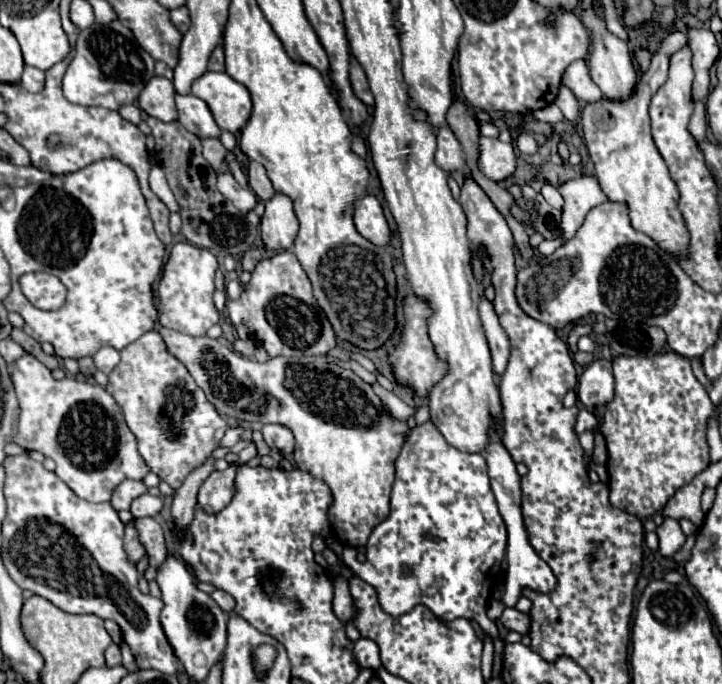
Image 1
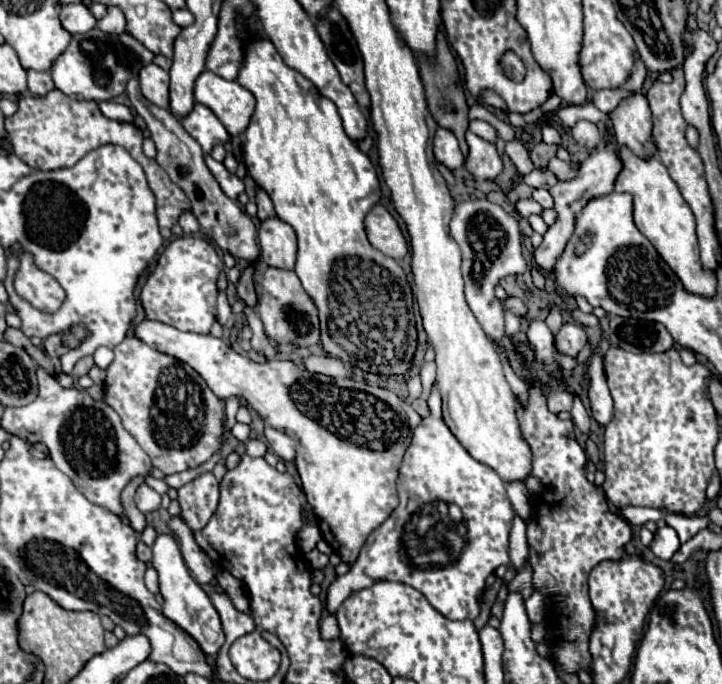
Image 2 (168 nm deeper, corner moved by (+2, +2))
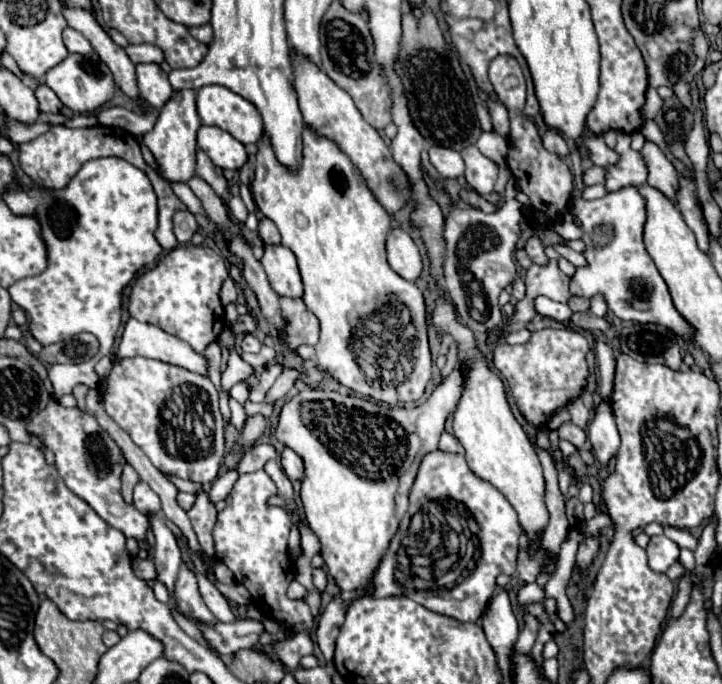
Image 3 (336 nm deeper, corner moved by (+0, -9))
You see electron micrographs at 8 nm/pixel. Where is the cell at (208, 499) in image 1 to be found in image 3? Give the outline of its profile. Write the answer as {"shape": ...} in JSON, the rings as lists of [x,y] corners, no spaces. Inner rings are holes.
{"shape":[[[205,490],[197,492],[197,500],[191,506],[191,510],[187,512],[187,516],[193,524],[193,530],[201,548],[203,548],[203,552],[213,556],[212,530],[215,518],[217,518],[217,510],[215,510],[215,504],[209,500],[209,494]]]}

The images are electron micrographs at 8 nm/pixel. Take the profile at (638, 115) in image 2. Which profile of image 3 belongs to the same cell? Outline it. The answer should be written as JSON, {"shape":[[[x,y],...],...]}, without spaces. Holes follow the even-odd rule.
{"shape":[[[645,140],[643,148],[641,148],[641,156],[643,156],[643,160],[647,164],[647,170],[649,170],[649,178],[647,178],[649,186],[661,190],[665,196],[669,196],[671,200],[675,200],[677,170],[671,164],[671,160],[651,140]]]}

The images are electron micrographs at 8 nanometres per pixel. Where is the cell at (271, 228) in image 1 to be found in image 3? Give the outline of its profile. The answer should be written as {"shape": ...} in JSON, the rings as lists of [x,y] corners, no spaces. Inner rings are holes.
{"shape":[[[283,244],[265,246],[265,254],[261,258],[261,264],[269,276],[271,288],[279,296],[299,298],[303,294],[297,258],[287,246],[283,246]]]}

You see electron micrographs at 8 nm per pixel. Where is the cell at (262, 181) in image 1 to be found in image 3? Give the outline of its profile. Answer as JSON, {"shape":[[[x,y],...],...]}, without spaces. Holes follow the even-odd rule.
{"shape":[[[263,218],[263,220],[259,222],[257,232],[259,232],[259,236],[263,238],[265,244],[279,244],[279,242],[281,242],[281,234],[279,234],[277,226],[275,226],[269,218]]]}

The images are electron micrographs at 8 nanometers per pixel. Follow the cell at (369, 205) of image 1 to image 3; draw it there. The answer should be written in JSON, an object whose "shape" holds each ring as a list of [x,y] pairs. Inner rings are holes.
{"shape":[[[393,228],[387,236],[387,260],[389,266],[405,280],[417,280],[423,270],[419,248],[401,228]]]}

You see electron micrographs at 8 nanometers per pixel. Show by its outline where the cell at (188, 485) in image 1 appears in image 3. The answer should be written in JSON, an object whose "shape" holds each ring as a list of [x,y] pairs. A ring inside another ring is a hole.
{"shape":[[[185,562],[179,570],[179,578],[177,578],[177,584],[175,584],[175,596],[177,596],[175,608],[181,614],[191,616],[199,622],[215,622],[215,616],[209,612],[209,608],[205,606],[205,602],[199,594],[195,572]]]}

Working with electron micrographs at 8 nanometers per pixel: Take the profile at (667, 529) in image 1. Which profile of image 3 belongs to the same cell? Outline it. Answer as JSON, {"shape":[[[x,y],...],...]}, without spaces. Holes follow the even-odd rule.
{"shape":[[[653,536],[647,546],[647,556],[649,566],[655,572],[667,572],[667,568],[679,558],[679,546],[665,536]]]}

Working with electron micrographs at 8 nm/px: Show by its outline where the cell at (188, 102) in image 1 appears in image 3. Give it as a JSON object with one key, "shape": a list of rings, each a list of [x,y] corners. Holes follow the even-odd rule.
{"shape":[[[201,126],[197,132],[197,146],[219,168],[239,170],[247,162],[245,146],[217,126]]]}

